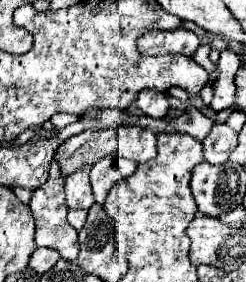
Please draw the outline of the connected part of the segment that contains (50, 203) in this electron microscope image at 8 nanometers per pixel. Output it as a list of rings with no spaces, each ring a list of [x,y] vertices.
[[[52,159],[52,163],[50,163],[50,177],[48,177],[48,181],[40,189],[36,189],[32,193],[30,209],[32,209],[32,215],[36,219],[36,245],[56,249],[62,255],[62,259],[74,261],[78,257],[80,242],[78,233],[67,221],[68,207],[65,202],[64,185],[65,177],[62,175],[62,169],[60,169],[58,161]]]

